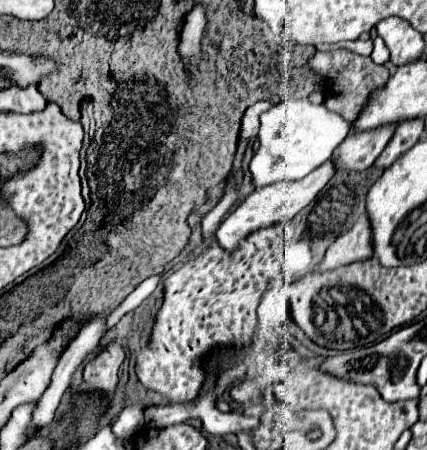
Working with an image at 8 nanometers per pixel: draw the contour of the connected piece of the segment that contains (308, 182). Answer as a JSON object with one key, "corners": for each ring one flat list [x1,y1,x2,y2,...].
{"corners":[[331,161,323,163,321,167,317,167,315,171,311,171,311,175,299,179,299,181,293,181,293,183,273,183,273,185,267,185,267,187,259,187,255,189,245,201,239,203,239,207,229,213,229,217,221,223,219,231,217,231,217,241,221,245,221,249,225,249,227,253,239,249,241,241,251,235,253,231,259,231,267,225,273,225,273,223,279,223,283,221,283,217,287,215,287,211,293,211,293,215,297,215,303,207,307,207,311,203,311,199,321,191,323,185,327,185,327,181,333,177,335,173,335,167]]}

